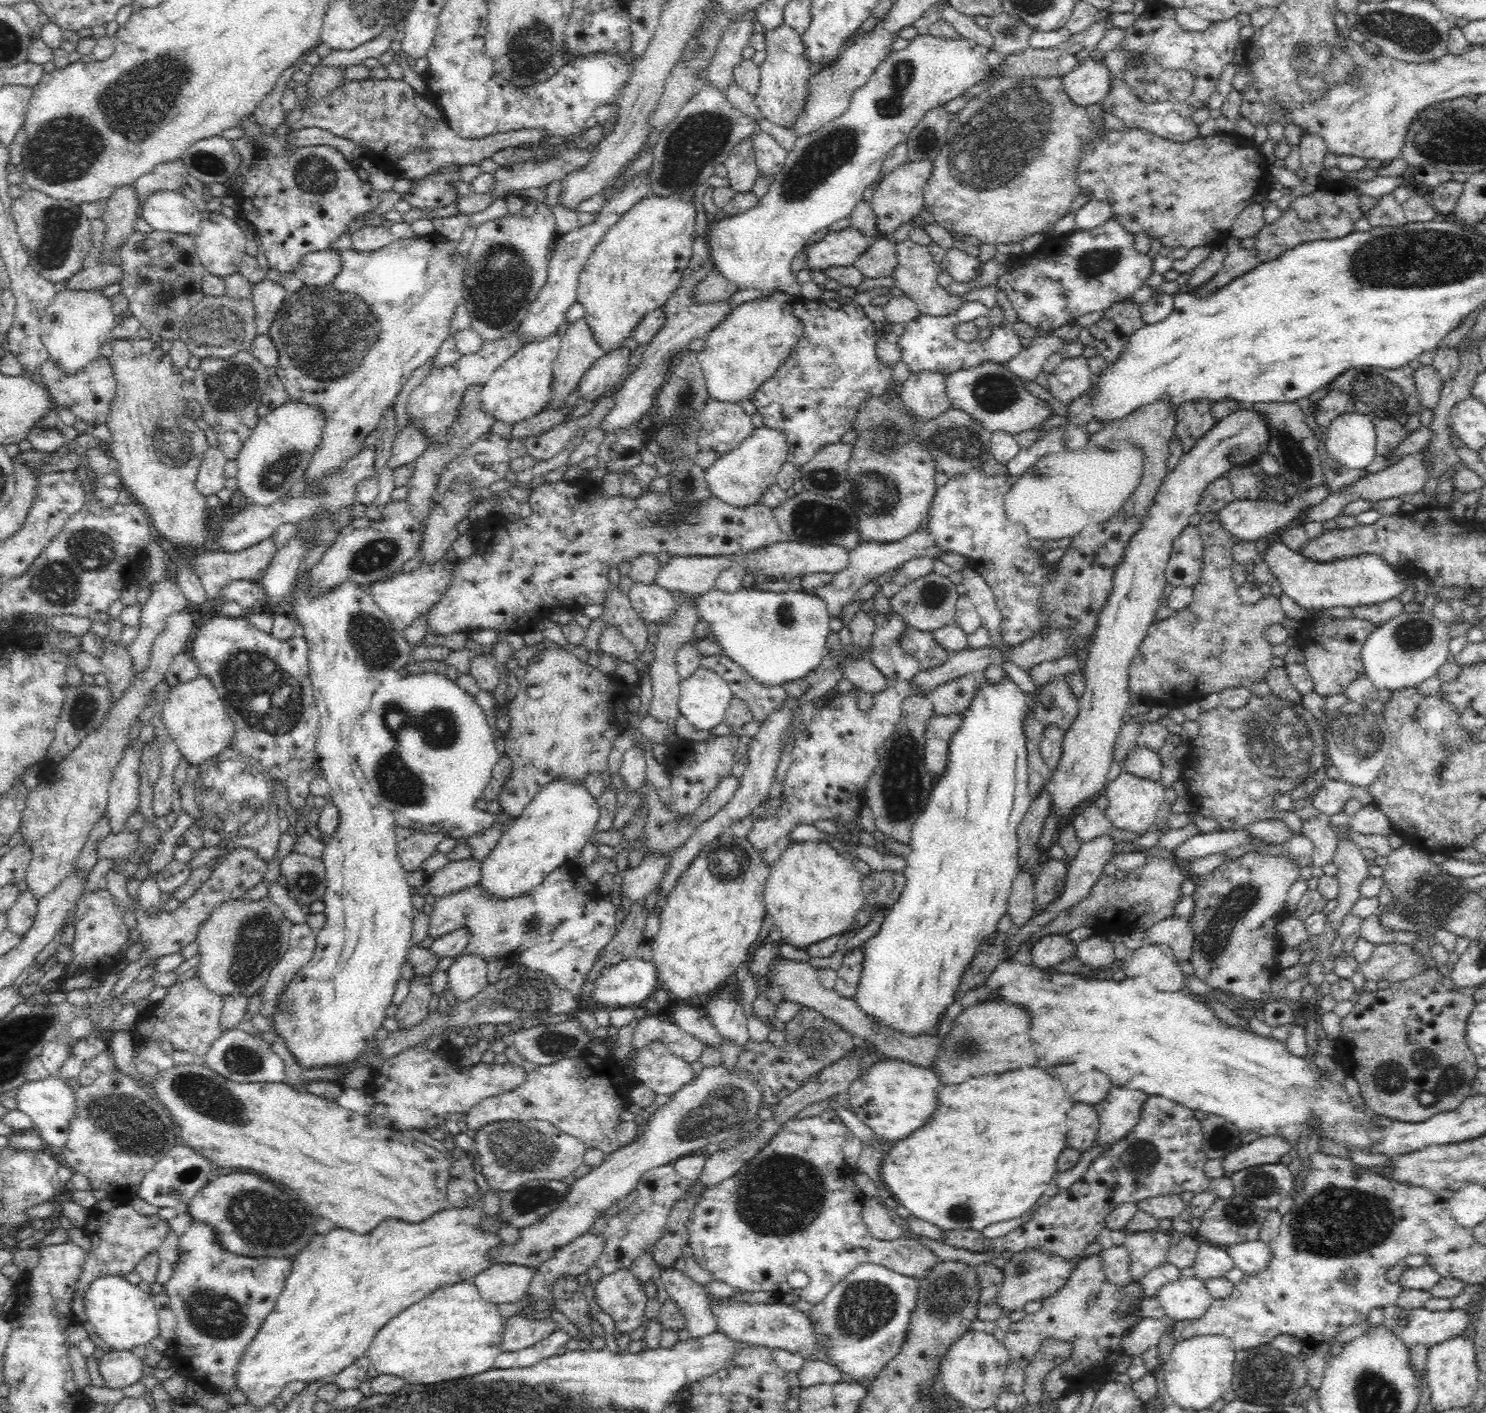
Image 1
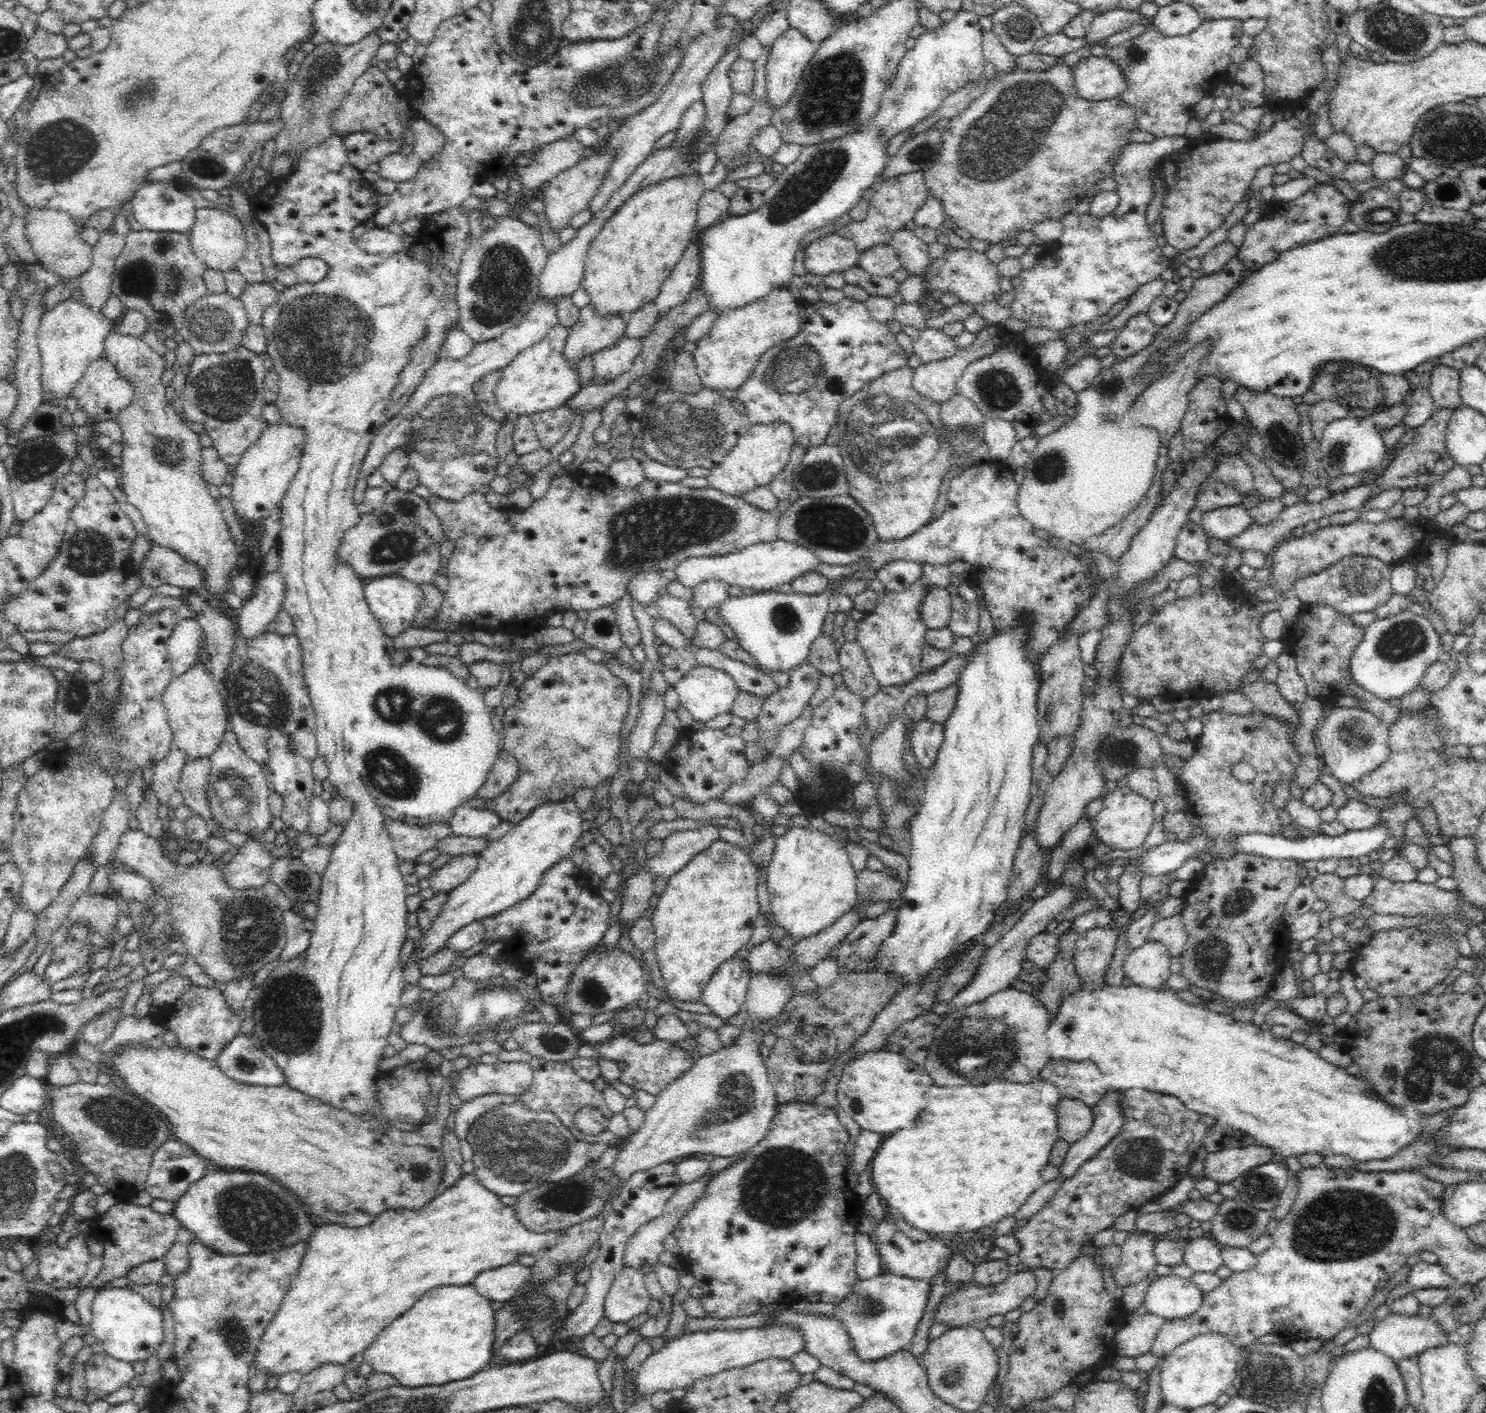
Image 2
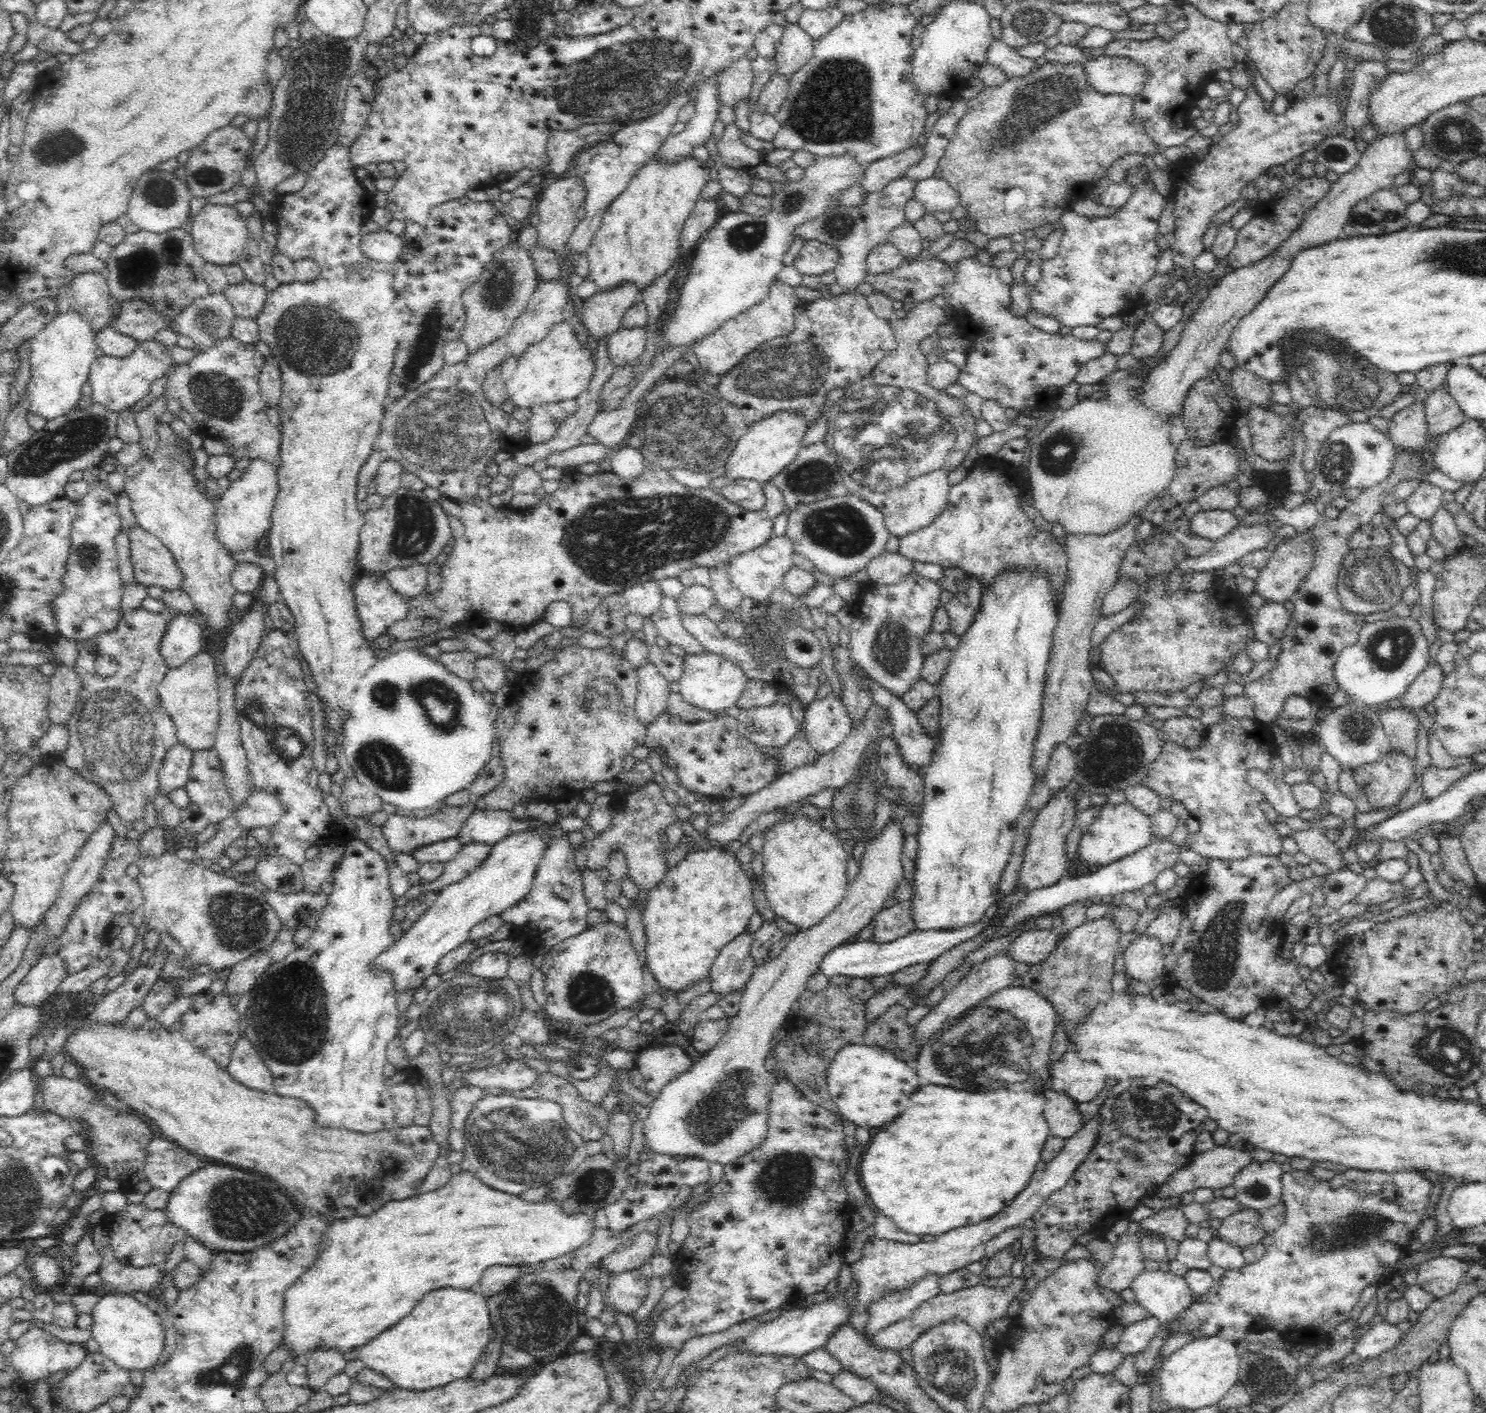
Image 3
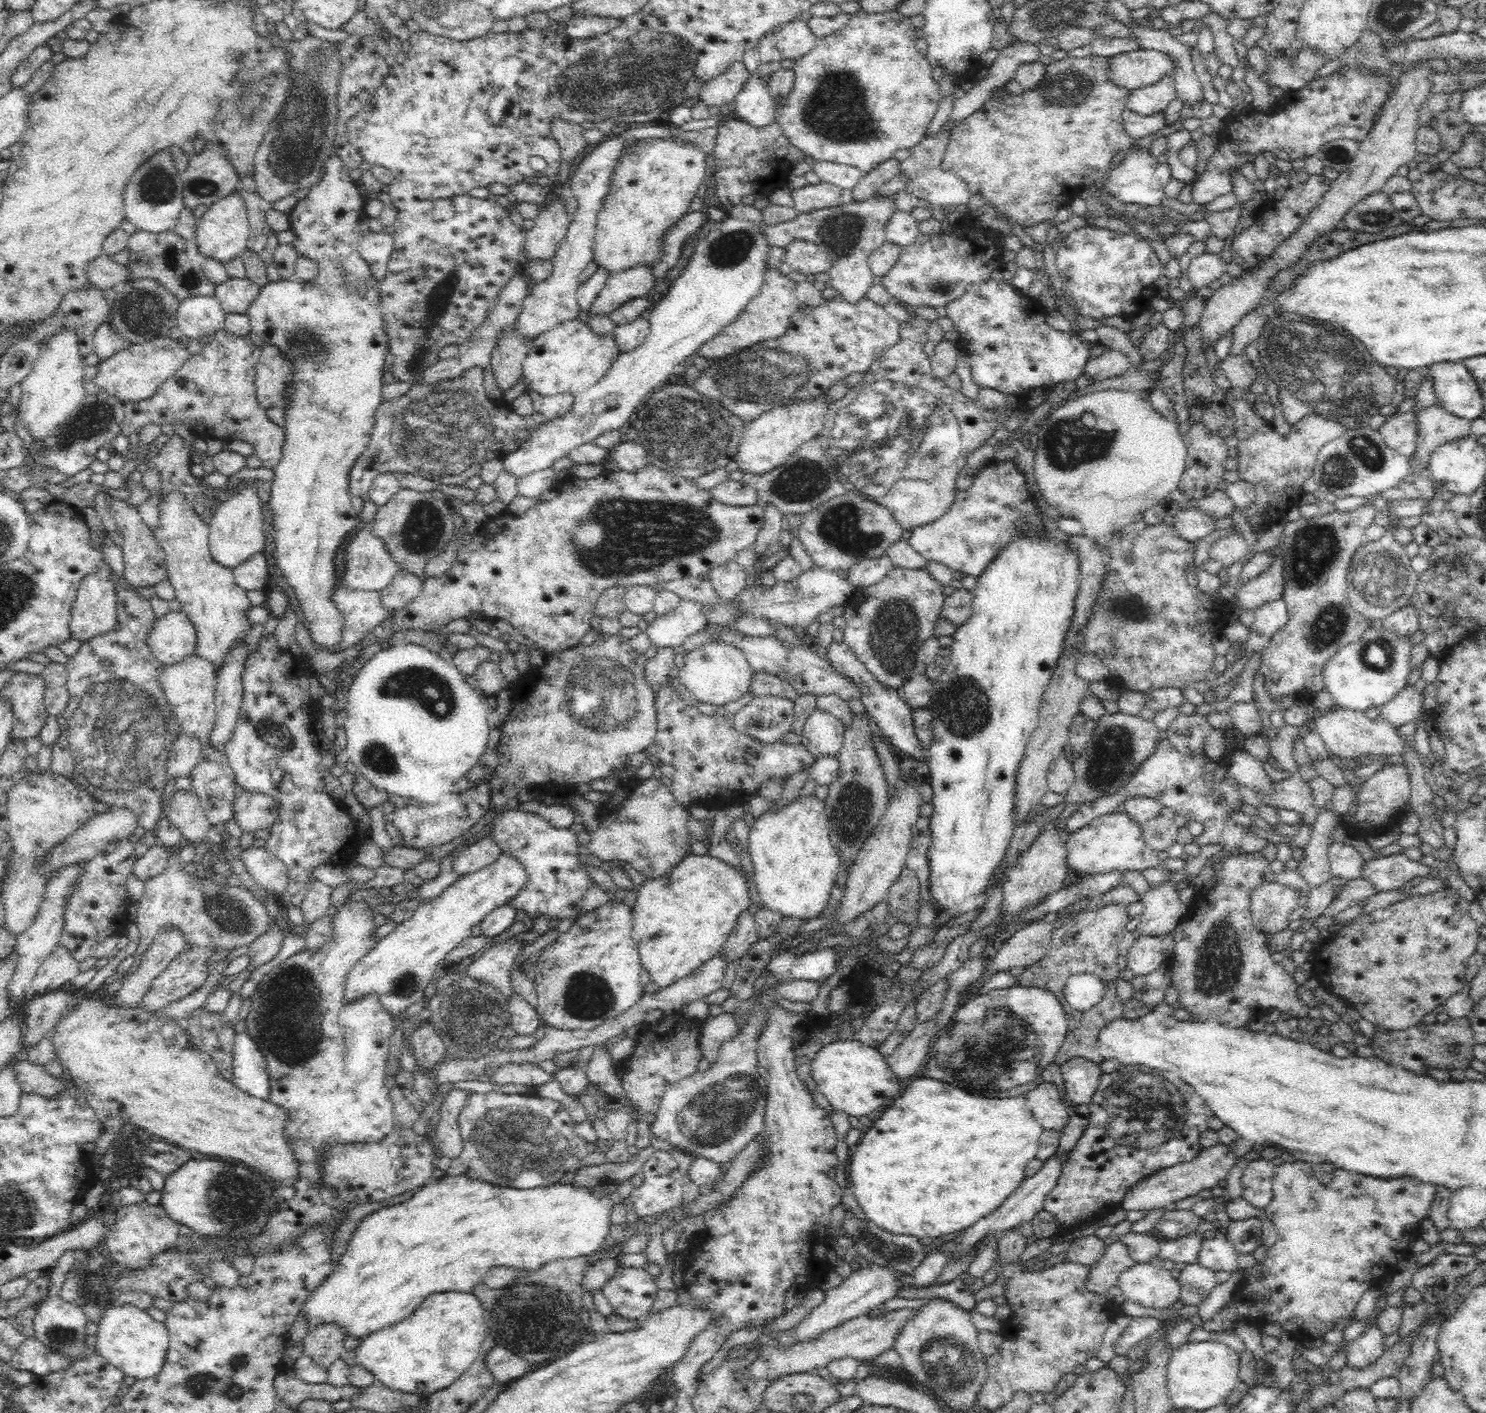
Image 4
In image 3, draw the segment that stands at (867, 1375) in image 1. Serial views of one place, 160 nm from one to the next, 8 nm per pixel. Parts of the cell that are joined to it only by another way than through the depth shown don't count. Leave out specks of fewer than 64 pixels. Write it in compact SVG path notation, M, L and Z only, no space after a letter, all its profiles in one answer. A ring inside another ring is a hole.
M928 1273L925 1279L916 1282L904 1292L890 1292L876 1302L870 1302L865 1309L869 1316L864 1332L868 1336L881 1331L881 1328L906 1318L920 1304L938 1295L938 1275Z

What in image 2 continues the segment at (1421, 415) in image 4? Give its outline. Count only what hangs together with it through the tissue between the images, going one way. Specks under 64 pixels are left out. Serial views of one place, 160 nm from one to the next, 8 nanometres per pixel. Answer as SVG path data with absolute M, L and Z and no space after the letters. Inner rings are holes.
M1437 364L1431 371L1429 393L1432 395L1435 410L1463 406L1459 395L1459 370Z

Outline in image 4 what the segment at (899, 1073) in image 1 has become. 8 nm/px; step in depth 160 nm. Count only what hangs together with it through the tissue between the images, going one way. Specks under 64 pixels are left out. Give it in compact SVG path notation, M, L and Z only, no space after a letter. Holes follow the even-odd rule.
M858 1038L834 1041L823 1046L812 1060L812 1079L834 1111L842 1111L854 1118L869 1114L877 1116L890 1108L892 1102L902 1096L906 1085L896 1079L876 1048L866 1046Z

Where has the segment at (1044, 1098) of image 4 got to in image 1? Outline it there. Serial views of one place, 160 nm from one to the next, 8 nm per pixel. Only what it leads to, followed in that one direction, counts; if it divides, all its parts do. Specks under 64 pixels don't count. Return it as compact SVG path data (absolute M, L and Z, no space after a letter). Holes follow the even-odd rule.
M1074 1104L1066 1112L1066 1126L1068 1126L1066 1146L1076 1148L1080 1152L1094 1147L1100 1124L1096 1110L1092 1105Z

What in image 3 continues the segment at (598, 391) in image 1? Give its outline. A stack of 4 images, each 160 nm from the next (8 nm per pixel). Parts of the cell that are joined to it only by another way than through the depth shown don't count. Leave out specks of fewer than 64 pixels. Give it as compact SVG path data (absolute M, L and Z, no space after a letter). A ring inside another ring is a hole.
M640 327L622 328L609 336L608 359L615 367L634 366L646 346L646 329Z

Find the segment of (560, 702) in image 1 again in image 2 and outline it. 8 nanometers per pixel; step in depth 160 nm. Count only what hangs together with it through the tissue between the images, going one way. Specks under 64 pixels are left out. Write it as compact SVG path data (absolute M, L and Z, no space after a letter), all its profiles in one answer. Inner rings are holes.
M583 652L550 658L546 665L526 678L518 690L517 701L513 707L505 710L501 729L504 735L502 750L517 760L518 776L500 796L485 805L502 821L513 822L514 826L536 806L550 800L564 800L578 788L594 789L618 772L621 764L622 727L630 706L630 692L624 681L610 672L603 661L591 662Z

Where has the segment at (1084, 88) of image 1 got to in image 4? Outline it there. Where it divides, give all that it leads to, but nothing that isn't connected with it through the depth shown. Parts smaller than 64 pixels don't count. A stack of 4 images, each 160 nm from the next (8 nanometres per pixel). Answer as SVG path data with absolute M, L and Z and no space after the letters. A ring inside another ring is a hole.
M1136 49L1120 53L1108 60L1108 81L1138 92L1142 87L1173 76L1174 63L1168 53L1150 49Z

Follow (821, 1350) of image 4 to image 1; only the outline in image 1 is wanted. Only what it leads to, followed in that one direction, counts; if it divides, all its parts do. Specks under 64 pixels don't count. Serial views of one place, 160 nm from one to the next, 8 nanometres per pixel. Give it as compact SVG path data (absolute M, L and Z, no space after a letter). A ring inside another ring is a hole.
M1093 1241L1086 1246L1082 1256L1076 1256L1074 1260L1062 1260L1057 1254L1041 1252L1041 1250L1022 1250L1014 1252L1012 1258L1006 1260L1006 1264L1001 1268L1004 1280L996 1295L997 1305L1004 1311L1023 1309L1028 1302L1033 1300L1043 1300L1052 1296L1063 1284L1066 1284L1074 1265L1084 1257L1098 1255L1103 1251L1102 1245Z

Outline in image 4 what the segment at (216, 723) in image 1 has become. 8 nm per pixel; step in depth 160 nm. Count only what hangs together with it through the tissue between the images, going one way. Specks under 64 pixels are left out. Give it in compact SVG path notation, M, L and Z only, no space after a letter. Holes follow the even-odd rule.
M195 654L186 656L182 662L165 667L164 672L158 676L158 682L179 723L181 733L189 738L200 738L207 743L216 724L214 699L217 678L214 667Z

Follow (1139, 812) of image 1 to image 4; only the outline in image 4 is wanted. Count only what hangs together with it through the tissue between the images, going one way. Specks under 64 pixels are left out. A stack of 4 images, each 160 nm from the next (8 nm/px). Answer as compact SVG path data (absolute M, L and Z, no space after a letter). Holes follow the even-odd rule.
M1117 810L1094 819L1090 824L1063 836L1066 847L1066 865L1071 877L1098 875L1126 870L1144 871L1162 868L1158 853L1142 840L1141 825L1134 822L1124 810Z

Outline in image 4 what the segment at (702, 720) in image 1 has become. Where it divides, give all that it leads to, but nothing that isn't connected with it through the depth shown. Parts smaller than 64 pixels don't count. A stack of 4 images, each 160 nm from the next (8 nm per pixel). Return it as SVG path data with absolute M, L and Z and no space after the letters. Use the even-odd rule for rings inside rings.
M720 640L698 646L692 652L686 652L681 656L678 672L681 686L692 692L698 702L708 702L716 706L726 705L742 698L749 691L755 673L738 648Z

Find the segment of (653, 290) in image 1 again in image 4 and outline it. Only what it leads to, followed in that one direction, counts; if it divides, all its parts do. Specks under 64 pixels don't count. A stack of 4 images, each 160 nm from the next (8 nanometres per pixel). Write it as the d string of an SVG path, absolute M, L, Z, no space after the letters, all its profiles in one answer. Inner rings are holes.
M644 138L626 148L618 166L612 174L612 184L607 196L602 199L597 212L593 258L597 267L604 267L611 274L648 265L653 268L655 262L662 257L662 238L668 229L690 210L690 202L696 196L699 186L705 181L706 154L690 142L673 142L658 138Z

